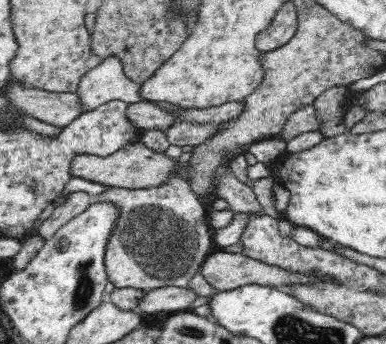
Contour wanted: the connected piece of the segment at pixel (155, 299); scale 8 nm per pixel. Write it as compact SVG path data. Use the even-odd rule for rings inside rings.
M162 286L144 291L137 303L137 310L146 312L146 314L163 311L170 313L189 311L189 304L196 297L186 287Z

